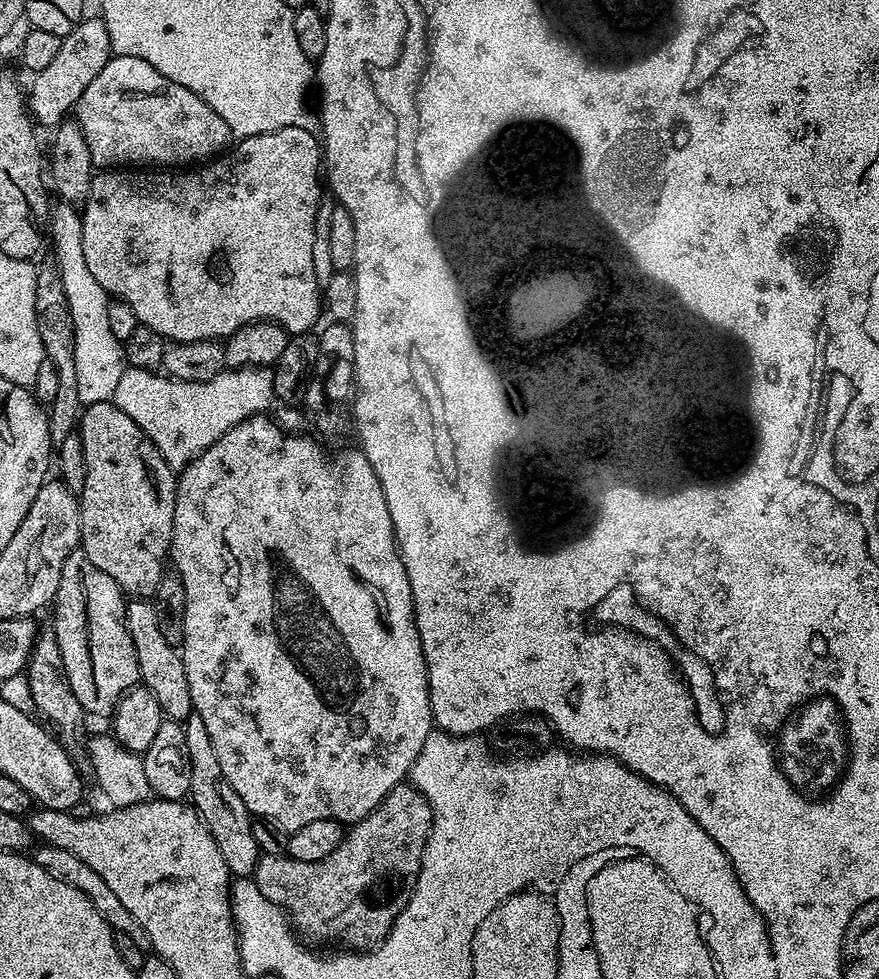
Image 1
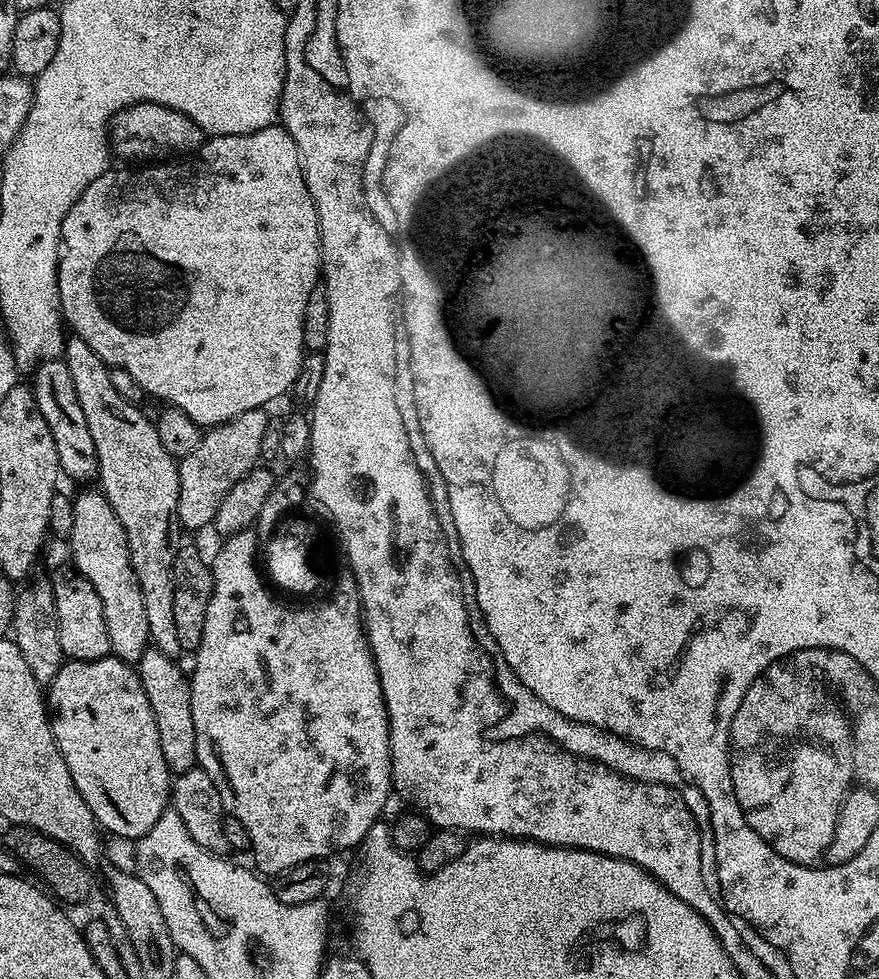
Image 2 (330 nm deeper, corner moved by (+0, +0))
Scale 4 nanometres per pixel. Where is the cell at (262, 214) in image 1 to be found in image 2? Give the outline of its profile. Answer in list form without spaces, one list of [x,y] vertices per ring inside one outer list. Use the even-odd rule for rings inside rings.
[[[273,126],[258,130],[254,134],[214,136],[205,139],[204,143],[195,152],[179,162],[156,162],[151,166],[120,167],[124,168],[113,167],[98,178],[94,178],[94,182],[90,182],[90,186],[86,186],[86,190],[82,190],[78,202],[74,202],[74,206],[70,206],[70,210],[62,222],[62,230],[60,231],[60,264],[56,269],[58,270],[60,311],[64,313],[67,327],[71,329],[75,336],[82,338],[82,342],[86,342],[86,346],[90,346],[90,350],[94,350],[94,354],[98,354],[98,358],[102,358],[102,362],[107,364],[109,369],[121,368],[129,373],[134,378],[134,381],[138,382],[138,386],[141,387],[145,394],[163,402],[165,405],[182,410],[190,418],[194,418],[194,422],[200,425],[201,429],[216,428],[219,424],[225,424],[234,418],[238,418],[238,414],[246,414],[246,410],[254,410],[255,408],[267,409],[269,407],[268,403],[271,400],[278,399],[283,392],[285,395],[291,389],[294,378],[298,378],[298,370],[302,366],[306,355],[304,339],[302,338],[302,322],[306,318],[306,302],[310,302],[310,290],[317,288],[322,280],[318,214],[314,206],[314,198],[310,198],[310,190],[304,181],[304,171],[300,168],[300,151],[298,146],[294,146],[294,138],[290,138],[290,134],[283,126]]]

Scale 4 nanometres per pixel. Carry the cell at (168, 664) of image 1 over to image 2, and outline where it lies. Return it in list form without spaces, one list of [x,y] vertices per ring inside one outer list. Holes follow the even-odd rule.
[[[103,492],[75,493],[70,543],[71,563],[88,579],[90,586],[98,590],[98,598],[102,598],[102,614],[106,618],[106,634],[110,634],[111,655],[126,664],[139,664],[142,654],[150,646],[150,626],[142,603],[142,586],[138,586],[138,578],[130,562],[126,530],[122,530],[122,522],[118,522],[118,514],[114,514]]]

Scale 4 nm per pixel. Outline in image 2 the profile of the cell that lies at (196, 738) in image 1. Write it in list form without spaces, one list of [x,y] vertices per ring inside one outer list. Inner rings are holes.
[[[74,334],[69,335],[64,341],[64,355],[62,357],[64,365],[70,370],[70,379],[74,382],[74,394],[78,394],[78,403],[82,405],[82,414],[86,417],[86,426],[90,429],[90,435],[94,438],[94,450],[98,454],[98,488],[104,493],[108,499],[108,505],[114,510],[114,514],[118,514],[118,522],[122,522],[122,530],[126,530],[126,542],[130,550],[130,562],[134,566],[134,574],[138,578],[138,586],[142,586],[142,603],[146,610],[146,619],[150,626],[150,644],[162,654],[173,658],[181,655],[182,649],[178,642],[178,629],[174,626],[174,578],[172,571],[174,570],[174,558],[178,541],[181,539],[182,525],[176,511],[178,510],[178,490],[180,489],[180,470],[178,467],[177,457],[166,454],[166,446],[162,446],[162,442],[158,439],[158,430],[154,421],[146,418],[143,407],[139,403],[132,403],[126,398],[118,394],[114,390],[113,383],[110,382],[110,369],[107,364],[102,362],[102,358],[98,358],[98,354],[94,354],[94,350],[90,350],[90,346],[86,346],[86,342],[82,342],[82,338],[78,338]]]

